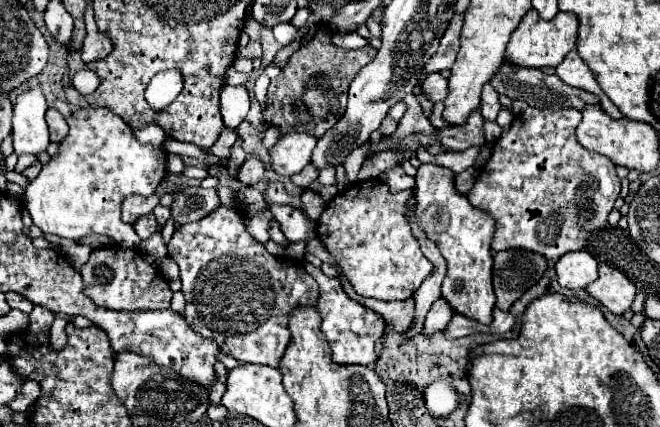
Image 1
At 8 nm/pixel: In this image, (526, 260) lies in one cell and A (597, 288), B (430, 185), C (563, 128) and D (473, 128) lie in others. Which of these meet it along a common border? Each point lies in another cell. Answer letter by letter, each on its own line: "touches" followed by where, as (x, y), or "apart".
A: apart
B: touches (492, 280)
C: touches (516, 247)
D: apart

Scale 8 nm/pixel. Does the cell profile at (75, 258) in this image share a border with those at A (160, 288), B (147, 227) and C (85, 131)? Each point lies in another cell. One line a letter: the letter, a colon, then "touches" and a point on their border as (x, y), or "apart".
A: touches (87, 260)
B: apart
C: touches (61, 237)

